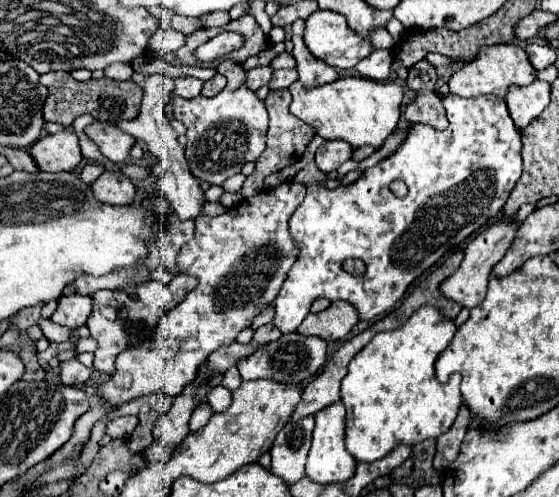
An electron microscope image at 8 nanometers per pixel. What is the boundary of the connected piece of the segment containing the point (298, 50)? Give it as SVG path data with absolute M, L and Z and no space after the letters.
M295 20L293 22L293 58L297 60L297 72L299 72L299 80L303 86L319 86L319 84L329 84L333 80L337 80L337 72L333 70L333 66L323 64L319 58L315 58L305 42L303 42L303 30L305 30L305 22L303 20Z

